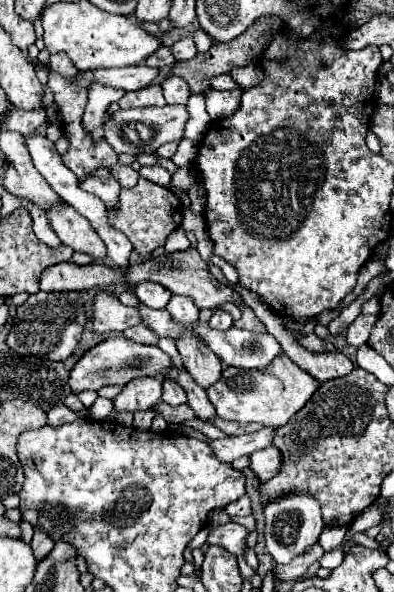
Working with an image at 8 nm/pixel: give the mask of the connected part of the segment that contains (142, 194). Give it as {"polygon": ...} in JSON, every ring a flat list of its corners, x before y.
{"polygon":[[140,177,138,185,132,189,122,189,118,211,110,217,112,225,120,229,130,243,134,245,136,253,152,253,156,247,162,247,166,237,180,227,182,223,182,205,170,189,164,189,152,181]]}

